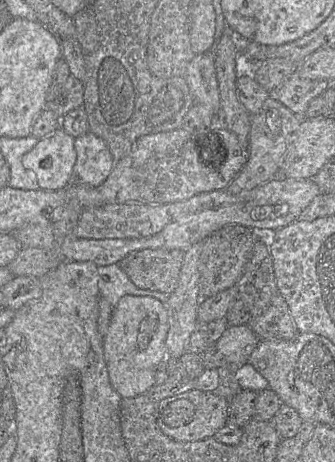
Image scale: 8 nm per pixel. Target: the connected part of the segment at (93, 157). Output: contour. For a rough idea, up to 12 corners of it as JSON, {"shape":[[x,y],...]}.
{"shape":[[88,131],[75,139],[70,184],[100,186],[116,162]]}

